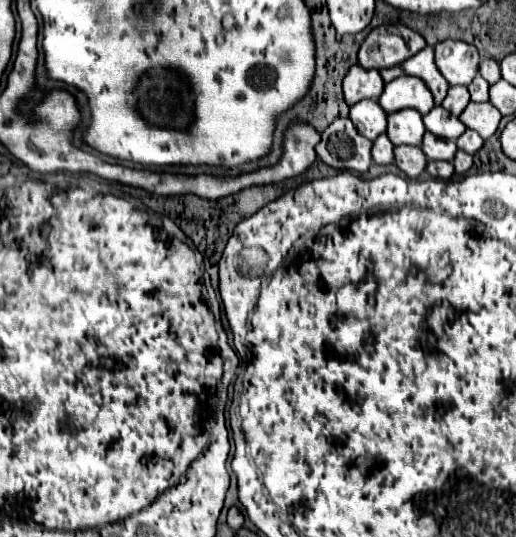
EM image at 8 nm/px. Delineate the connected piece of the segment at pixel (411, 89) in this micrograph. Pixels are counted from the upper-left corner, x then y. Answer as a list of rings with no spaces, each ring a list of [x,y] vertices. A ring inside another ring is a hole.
[[[406,74],[388,82],[378,102],[386,110],[386,114],[398,112],[402,108],[414,108],[424,116],[436,106],[428,86],[424,86],[420,78]]]

